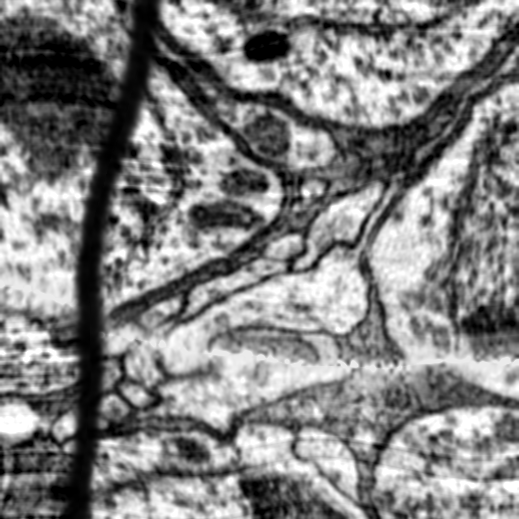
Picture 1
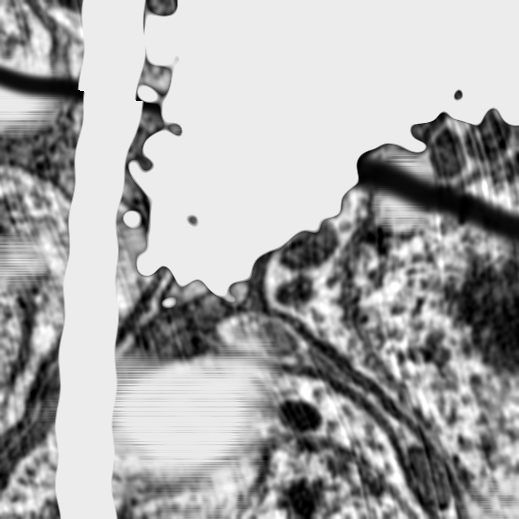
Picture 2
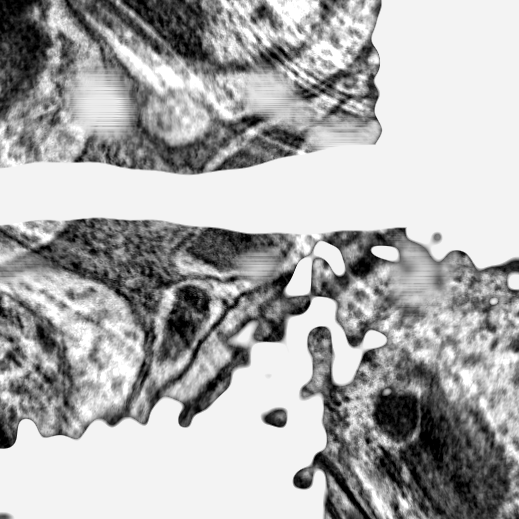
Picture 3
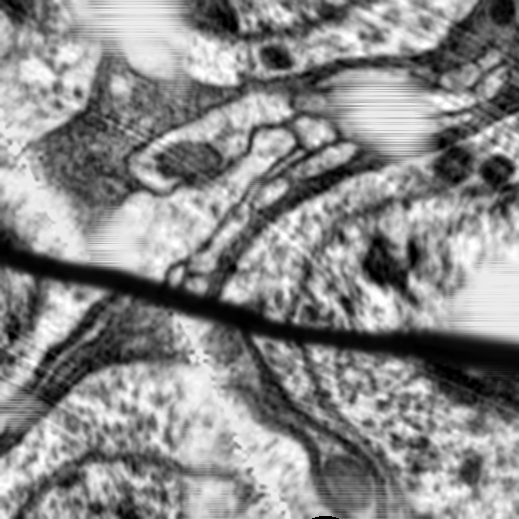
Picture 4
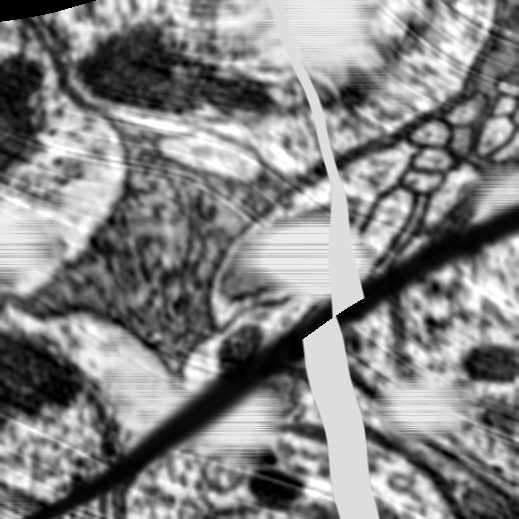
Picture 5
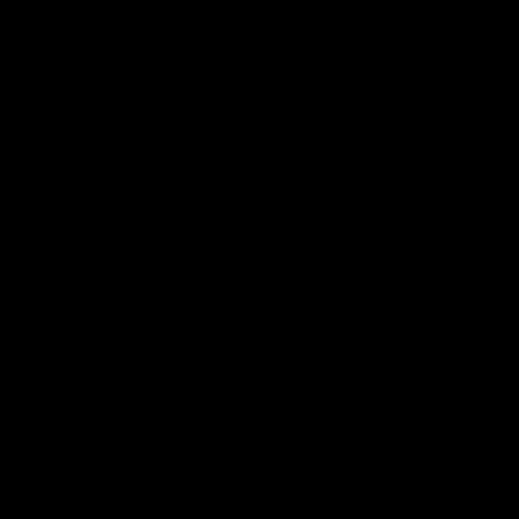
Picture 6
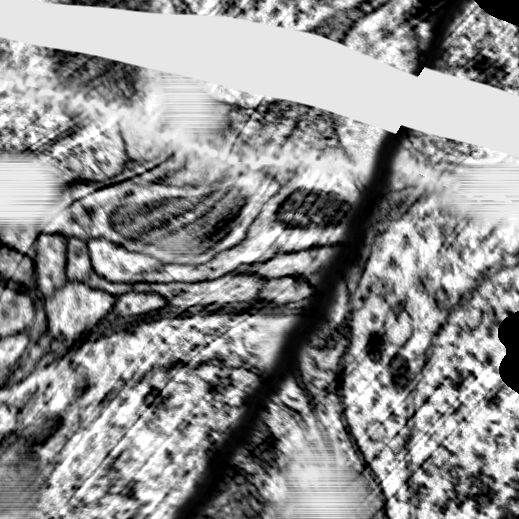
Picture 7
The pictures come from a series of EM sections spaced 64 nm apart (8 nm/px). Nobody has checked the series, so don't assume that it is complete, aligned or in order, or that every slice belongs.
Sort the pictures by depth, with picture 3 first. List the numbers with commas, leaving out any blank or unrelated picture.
3, 7, 5, 2, 1, 4

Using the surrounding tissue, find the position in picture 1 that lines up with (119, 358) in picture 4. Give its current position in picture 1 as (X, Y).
(395, 128)

